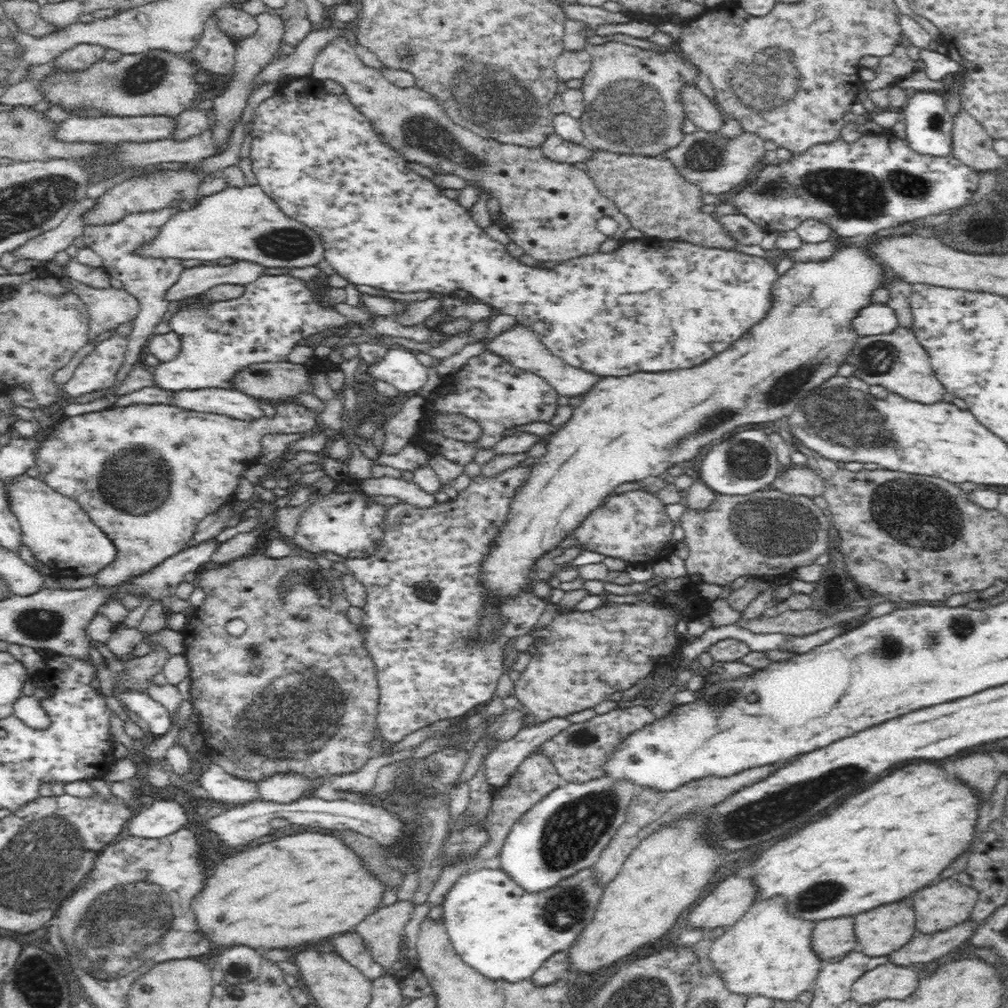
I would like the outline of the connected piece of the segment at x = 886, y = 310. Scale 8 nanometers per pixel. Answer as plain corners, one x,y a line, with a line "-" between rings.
873,302
860,308
851,324
858,338
890,334
892,330
899,328
894,310
884,303

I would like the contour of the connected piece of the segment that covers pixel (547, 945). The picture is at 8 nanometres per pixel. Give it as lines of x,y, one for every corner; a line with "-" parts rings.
480,868
473,873
463,874
448,890
442,902
444,914
441,920
456,953
466,965
494,982
517,983
530,979
550,956
566,951
576,940
578,932
592,922
596,902
600,900
603,890
596,886
592,870
584,870
562,880
560,886
544,890
542,896
522,892
522,888
516,886
502,869

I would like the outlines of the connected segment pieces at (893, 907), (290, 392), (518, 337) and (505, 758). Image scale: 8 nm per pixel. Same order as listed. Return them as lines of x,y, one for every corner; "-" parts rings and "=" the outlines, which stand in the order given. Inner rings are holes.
910,900
878,906
876,910
854,918
858,950
872,958
898,950
915,934
914,910
=
288,360
248,364
234,372
228,381
230,388
267,402
274,402
278,398
297,399
299,393
311,393
313,390
304,365
293,364
=
517,324
510,327
507,331
500,333
494,339
486,342
485,348
505,358
514,366
545,378
554,387
558,396
570,396
570,398
582,397
588,393
597,382
600,382
602,378
602,376
588,372
587,370
574,368
566,364
561,358
554,356
554,354
544,346
538,334
524,325
=
553,718
541,725
532,724
518,731
509,741
499,744
485,758
487,783
493,788
507,784
525,758
570,725
566,718

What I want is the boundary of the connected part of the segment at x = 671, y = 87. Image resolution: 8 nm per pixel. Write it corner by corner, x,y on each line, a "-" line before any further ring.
610,41
600,45
588,44
586,51
593,57
592,68
584,76
581,87
586,106
586,122
582,122
582,130
586,130
585,143
590,149
622,150
626,154
654,156
666,153
682,142
684,114
680,88
684,80
696,83
698,70
693,64
676,48
668,54
658,55
636,46

